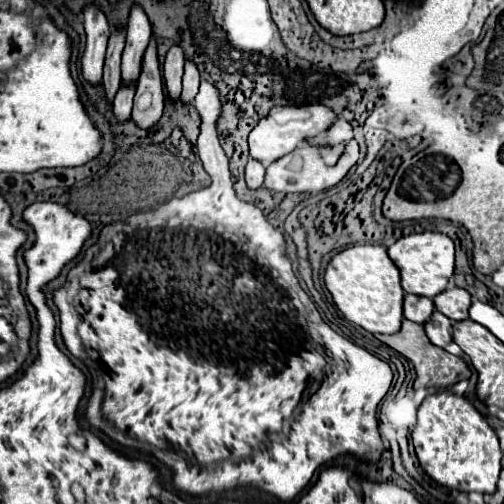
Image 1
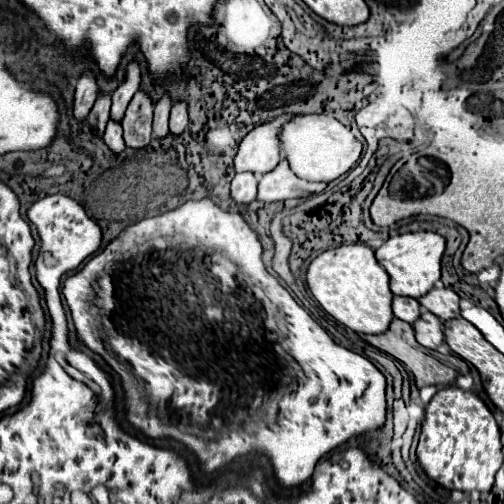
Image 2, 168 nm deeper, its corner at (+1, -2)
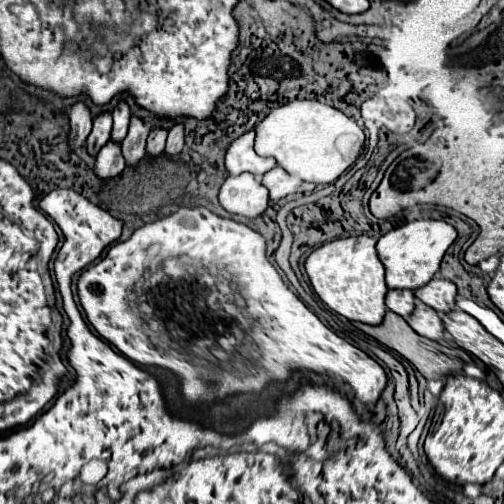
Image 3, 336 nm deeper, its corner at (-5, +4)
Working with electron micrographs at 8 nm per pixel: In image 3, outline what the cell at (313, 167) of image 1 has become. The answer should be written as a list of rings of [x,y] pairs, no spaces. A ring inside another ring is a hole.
[[[274,166],[270,172],[266,172],[262,184],[270,190],[270,200],[278,200],[296,192],[312,192],[316,188],[310,182],[304,182],[300,178],[294,178],[292,174],[286,174],[286,170],[282,170],[280,166]]]

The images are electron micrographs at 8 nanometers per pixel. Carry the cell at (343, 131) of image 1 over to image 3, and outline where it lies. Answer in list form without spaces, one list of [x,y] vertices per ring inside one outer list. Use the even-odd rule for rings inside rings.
[[[294,100],[274,108],[256,128],[256,152],[260,156],[276,158],[278,166],[286,172],[298,174],[306,182],[332,184],[346,172],[360,156],[366,134],[348,118],[344,112],[316,102],[316,100]]]

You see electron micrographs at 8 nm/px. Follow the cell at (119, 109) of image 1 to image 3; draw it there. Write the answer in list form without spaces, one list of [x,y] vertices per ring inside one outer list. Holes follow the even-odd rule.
[[[108,142],[96,156],[96,174],[100,178],[112,178],[118,176],[126,166],[126,160],[122,158],[122,146],[120,142]]]

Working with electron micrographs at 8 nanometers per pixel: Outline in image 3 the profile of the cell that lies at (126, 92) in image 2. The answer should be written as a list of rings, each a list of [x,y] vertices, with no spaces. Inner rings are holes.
[[[120,100],[112,112],[114,116],[114,128],[112,128],[112,140],[114,142],[122,142],[126,132],[128,132],[128,120],[130,120],[130,106]]]

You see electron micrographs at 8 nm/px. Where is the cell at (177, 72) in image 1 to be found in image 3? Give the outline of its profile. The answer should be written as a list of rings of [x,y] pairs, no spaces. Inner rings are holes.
[[[158,126],[150,132],[148,136],[148,144],[146,144],[146,152],[152,154],[152,156],[158,156],[164,152],[164,146],[166,146],[166,138],[168,138],[168,130]]]

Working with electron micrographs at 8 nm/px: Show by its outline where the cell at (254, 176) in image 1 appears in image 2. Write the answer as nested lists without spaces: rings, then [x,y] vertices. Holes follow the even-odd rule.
[[[252,172],[236,174],[230,184],[230,196],[236,204],[250,204],[256,200],[256,186],[258,180],[254,178]]]

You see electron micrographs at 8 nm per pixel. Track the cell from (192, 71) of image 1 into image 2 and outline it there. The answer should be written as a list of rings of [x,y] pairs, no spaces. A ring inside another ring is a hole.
[[[176,102],[170,112],[170,134],[180,136],[188,128],[188,110],[184,102]]]

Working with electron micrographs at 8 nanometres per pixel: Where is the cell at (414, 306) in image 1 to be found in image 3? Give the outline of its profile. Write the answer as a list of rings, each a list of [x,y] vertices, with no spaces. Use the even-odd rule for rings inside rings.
[[[388,290],[388,294],[386,294],[388,310],[392,310],[404,318],[408,318],[414,312],[414,300],[416,300],[416,296],[410,290]]]

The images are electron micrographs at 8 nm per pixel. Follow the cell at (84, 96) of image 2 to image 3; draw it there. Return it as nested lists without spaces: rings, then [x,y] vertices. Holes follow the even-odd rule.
[[[76,102],[70,108],[70,148],[78,150],[92,130],[92,114],[84,102]]]

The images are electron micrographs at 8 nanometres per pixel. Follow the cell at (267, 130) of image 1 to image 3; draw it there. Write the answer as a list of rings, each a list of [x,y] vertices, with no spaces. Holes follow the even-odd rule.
[[[254,130],[242,134],[238,140],[232,142],[226,154],[226,168],[232,176],[242,172],[252,172],[254,176],[262,176],[276,166],[274,158],[258,156],[254,150]]]

